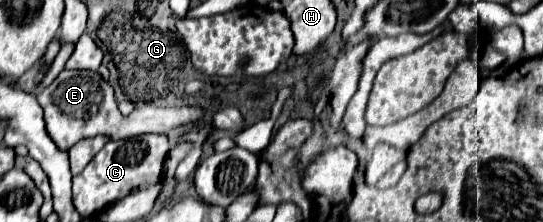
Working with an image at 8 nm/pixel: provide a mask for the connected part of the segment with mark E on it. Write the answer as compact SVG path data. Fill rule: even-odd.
M65 68L45 90L37 94L37 100L41 108L45 110L47 134L61 150L69 150L75 142L89 138L89 136L97 136L97 134L107 134L113 140L133 138L139 134L167 134L169 130L177 126L195 124L205 114L201 106L157 108L149 104L149 106L135 110L129 116L123 116L117 110L113 88L101 78L99 72L91 72L91 70L67 70Z

